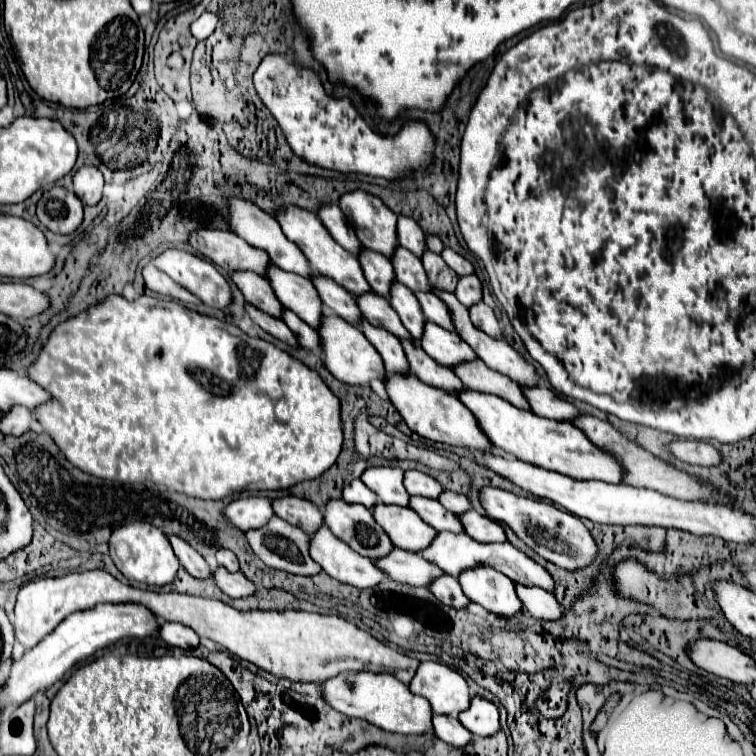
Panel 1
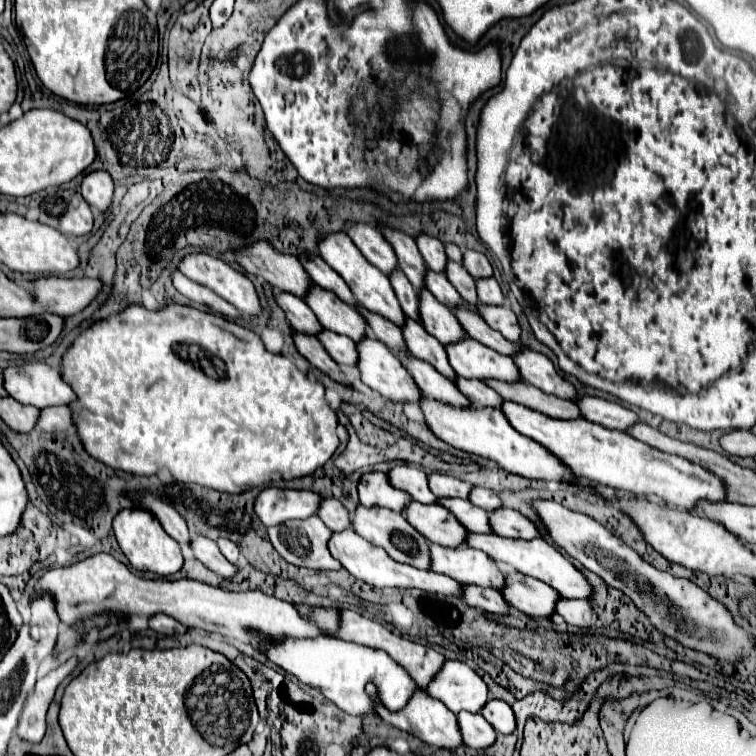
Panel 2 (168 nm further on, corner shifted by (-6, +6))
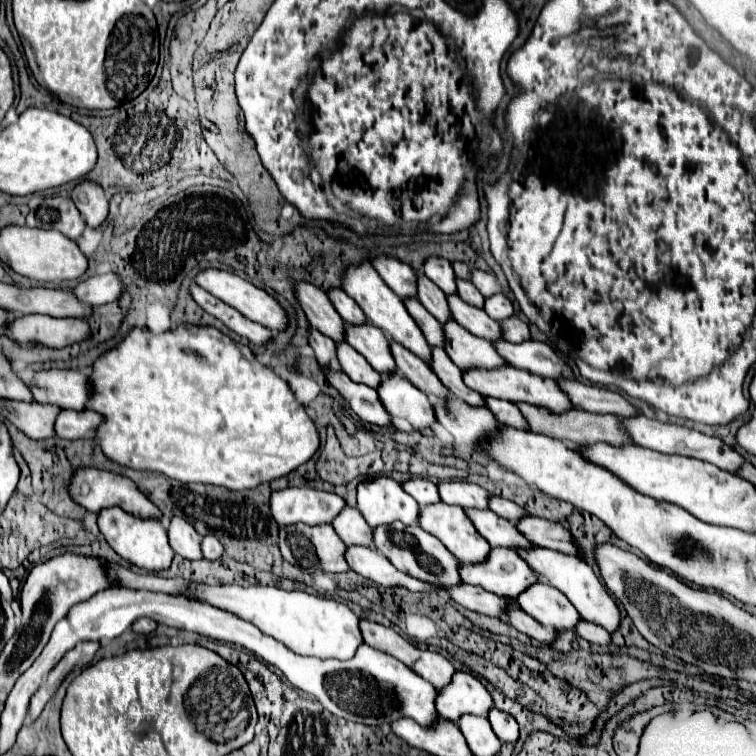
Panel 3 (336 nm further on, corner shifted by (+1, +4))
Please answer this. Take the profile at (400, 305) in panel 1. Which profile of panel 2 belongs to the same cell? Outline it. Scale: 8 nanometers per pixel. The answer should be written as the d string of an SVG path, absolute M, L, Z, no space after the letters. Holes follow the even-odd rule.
M427 289L419 291L419 323L443 345L455 343L465 335L457 319L451 315L449 307L441 305Z

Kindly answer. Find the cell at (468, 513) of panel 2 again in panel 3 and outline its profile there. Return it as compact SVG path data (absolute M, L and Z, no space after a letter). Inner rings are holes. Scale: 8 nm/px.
M464 509L478 529L478 533L492 545L492 547L508 547L508 549L534 549L536 545L528 541L512 521L498 517L494 511L478 511L478 509Z

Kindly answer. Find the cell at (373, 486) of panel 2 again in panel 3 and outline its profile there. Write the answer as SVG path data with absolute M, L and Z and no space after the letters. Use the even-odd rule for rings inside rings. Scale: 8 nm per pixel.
M374 477L358 485L358 509L372 529L402 521L414 525L420 515L418 503L392 477Z

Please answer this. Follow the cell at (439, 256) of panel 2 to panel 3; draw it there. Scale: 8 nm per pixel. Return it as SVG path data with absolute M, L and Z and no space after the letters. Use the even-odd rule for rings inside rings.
M430 257L424 263L424 275L434 281L446 295L456 295L456 275L450 261L440 257Z

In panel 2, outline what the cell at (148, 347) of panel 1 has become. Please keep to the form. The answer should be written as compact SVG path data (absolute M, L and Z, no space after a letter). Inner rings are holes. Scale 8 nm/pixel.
M171 303L171 305L165 305L163 309L149 311L143 305L129 305L123 311L109 315L103 321L95 321L93 325L83 329L65 351L61 359L61 375L63 375L63 381L69 383L77 395L77 399L67 407L71 409L73 425L77 429L83 449L103 465L111 469L121 469L125 473L155 475L159 469L169 469L169 473L181 483L199 483L215 491L239 493L271 481L281 481L281 479L289 481L297 477L307 477L317 469L321 469L339 447L339 437L335 433L337 413L329 407L325 399L325 387L321 383L309 381L307 375L299 371L291 359L267 351L257 333L245 327L239 327L221 315L203 313L193 307Z

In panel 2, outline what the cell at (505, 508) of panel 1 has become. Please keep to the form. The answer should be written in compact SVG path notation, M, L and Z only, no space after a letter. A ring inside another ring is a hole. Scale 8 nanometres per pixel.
M547 499L531 501L531 509L537 513L557 547L561 547L571 559L579 561L585 569L603 577L607 585L623 591L661 633L669 635L677 643L721 659L737 659L753 647L753 639L735 625L729 611L719 601L709 597L691 581L675 579L673 575L643 563L631 547L595 519Z

